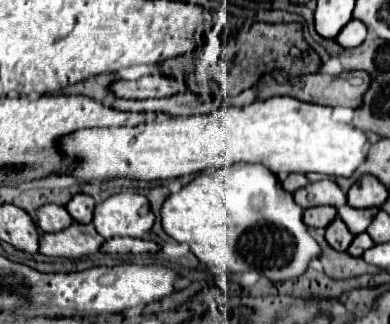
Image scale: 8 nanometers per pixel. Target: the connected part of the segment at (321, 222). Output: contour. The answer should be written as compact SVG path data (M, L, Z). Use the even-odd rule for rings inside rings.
M317 206L317 208L309 208L303 214L303 222L309 228L327 228L337 216L337 208L333 206Z

